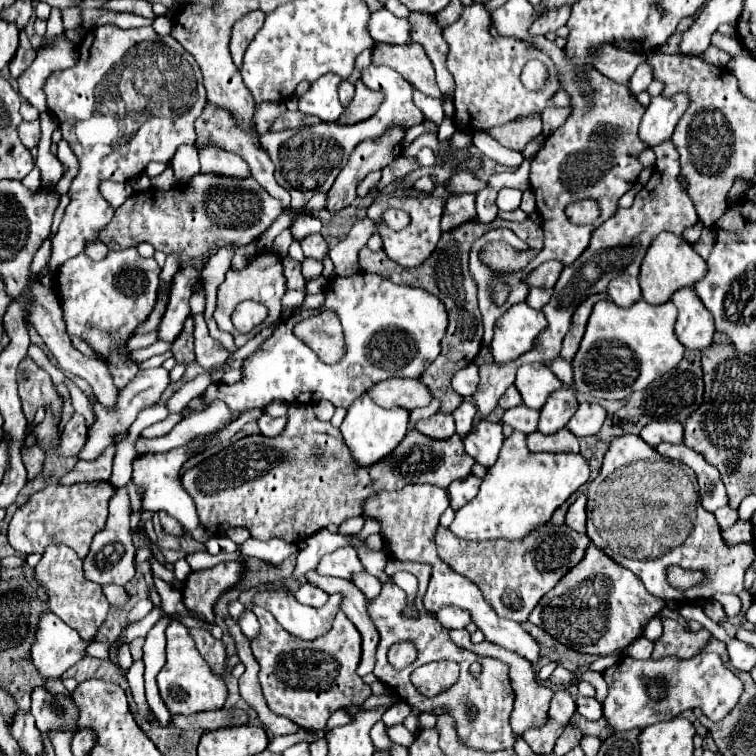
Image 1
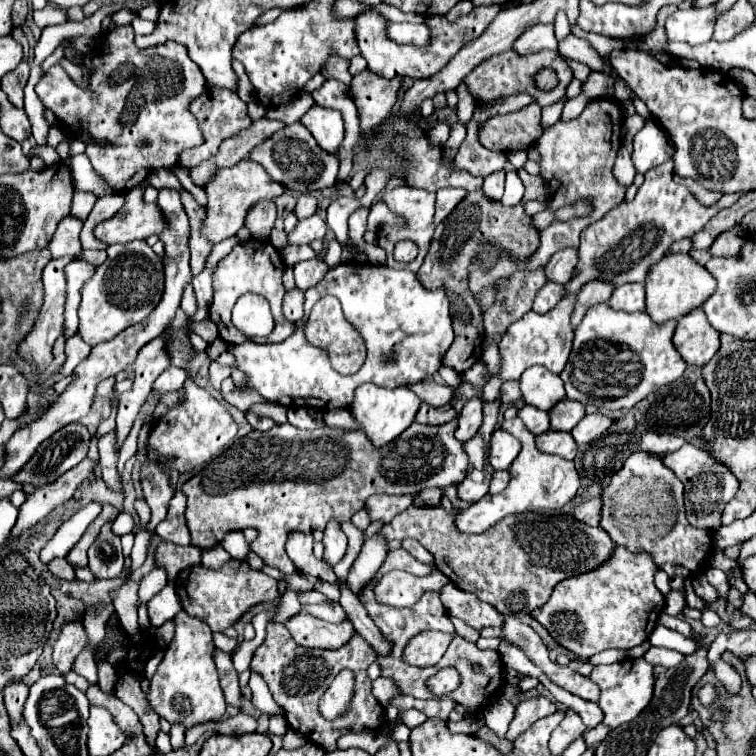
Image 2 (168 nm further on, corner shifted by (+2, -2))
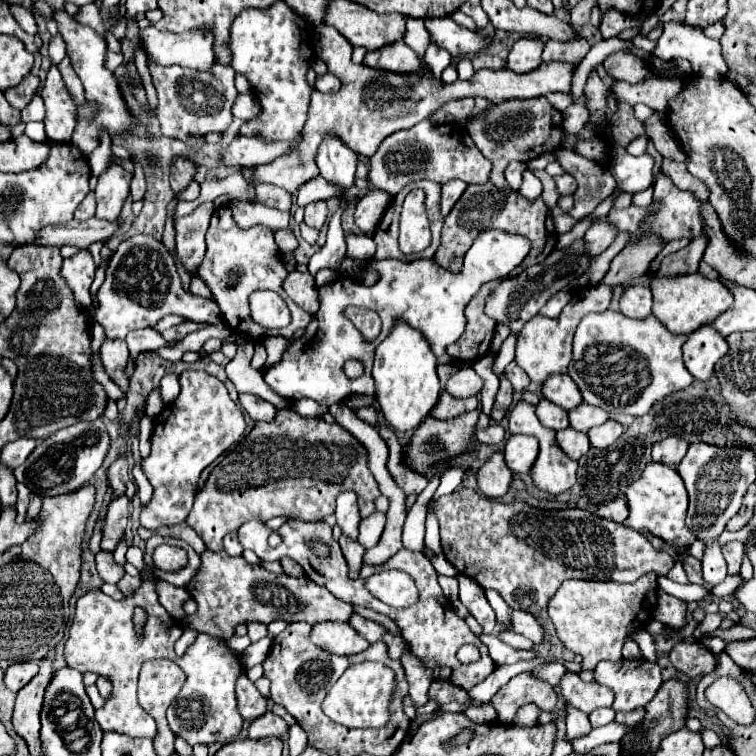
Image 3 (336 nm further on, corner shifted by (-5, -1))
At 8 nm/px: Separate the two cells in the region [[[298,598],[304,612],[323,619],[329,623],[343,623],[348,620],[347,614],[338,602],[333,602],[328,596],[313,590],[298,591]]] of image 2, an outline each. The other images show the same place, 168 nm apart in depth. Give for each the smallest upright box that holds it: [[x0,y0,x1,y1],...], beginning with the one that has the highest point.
[[298,588,332,605],[302,602,348,623]]

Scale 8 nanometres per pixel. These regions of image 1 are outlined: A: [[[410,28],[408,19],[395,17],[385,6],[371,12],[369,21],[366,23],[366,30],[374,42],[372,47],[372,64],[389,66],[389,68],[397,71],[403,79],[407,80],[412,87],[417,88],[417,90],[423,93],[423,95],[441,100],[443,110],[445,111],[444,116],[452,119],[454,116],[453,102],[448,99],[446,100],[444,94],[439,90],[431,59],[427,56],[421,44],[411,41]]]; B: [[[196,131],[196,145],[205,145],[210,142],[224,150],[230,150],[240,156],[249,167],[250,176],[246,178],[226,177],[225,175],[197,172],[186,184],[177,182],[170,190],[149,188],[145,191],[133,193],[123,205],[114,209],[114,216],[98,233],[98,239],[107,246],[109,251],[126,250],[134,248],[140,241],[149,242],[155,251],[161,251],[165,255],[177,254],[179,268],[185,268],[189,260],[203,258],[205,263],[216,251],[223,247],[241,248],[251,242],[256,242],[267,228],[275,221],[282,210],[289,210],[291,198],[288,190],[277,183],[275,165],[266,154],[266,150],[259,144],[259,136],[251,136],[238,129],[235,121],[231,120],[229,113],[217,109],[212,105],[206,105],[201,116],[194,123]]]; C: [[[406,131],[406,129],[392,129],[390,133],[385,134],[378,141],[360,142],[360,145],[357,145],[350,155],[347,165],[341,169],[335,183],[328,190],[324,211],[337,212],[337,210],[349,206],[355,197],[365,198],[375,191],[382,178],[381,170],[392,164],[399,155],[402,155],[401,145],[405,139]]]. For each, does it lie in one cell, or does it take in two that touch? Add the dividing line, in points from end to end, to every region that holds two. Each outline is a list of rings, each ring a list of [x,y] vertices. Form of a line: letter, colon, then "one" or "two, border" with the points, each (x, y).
A: two, border (410, 42), (403, 44), (374, 43)
B: two, border (250, 174), (267, 193), (281, 203), (282, 209)
C: two, border (380, 171), (371, 171), (358, 184), (355, 190), (356, 196)

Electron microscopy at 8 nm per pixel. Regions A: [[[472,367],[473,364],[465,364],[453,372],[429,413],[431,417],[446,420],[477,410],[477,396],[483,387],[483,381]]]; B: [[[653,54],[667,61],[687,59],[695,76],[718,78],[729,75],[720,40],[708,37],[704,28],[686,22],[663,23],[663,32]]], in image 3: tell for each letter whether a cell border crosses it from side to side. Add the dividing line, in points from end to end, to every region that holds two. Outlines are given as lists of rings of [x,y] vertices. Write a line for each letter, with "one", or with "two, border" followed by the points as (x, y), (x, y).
A: two, border (442, 391), (455, 398), (476, 396)
B: one

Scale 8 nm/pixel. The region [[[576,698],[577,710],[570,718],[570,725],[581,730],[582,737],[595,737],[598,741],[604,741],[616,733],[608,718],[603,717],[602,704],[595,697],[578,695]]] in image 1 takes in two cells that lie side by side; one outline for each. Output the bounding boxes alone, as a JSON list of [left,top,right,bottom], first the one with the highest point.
[[576,695,603,721],[570,711,616,741]]

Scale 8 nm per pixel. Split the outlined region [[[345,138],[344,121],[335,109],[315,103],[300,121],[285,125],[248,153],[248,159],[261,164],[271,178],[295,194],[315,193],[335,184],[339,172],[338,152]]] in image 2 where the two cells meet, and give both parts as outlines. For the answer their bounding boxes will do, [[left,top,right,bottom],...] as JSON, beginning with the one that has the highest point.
[[300,103,345,155],[248,121,339,194]]

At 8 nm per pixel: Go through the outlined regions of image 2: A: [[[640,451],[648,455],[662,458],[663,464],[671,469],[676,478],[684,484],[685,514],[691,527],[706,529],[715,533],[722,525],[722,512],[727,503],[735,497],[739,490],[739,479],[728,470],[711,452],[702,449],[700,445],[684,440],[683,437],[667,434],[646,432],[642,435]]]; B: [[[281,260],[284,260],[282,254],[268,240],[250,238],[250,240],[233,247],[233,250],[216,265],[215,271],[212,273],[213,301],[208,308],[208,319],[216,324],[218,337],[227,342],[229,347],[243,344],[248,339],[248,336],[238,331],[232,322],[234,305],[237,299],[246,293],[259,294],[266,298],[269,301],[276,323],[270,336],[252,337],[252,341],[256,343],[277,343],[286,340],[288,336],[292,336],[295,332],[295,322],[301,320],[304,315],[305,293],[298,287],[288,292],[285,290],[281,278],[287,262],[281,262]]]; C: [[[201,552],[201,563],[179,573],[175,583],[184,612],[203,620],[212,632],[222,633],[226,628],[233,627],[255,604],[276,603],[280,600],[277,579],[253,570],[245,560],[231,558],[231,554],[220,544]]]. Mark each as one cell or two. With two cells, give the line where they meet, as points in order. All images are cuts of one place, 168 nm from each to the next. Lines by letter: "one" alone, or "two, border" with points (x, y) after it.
A: two, border (686, 443), (683, 443), (670, 454), (665, 454), (661, 457)
B: two, border (285, 290), (281, 301), (281, 311), (294, 323)
C: two, border (231, 558), (217, 569), (200, 564)

